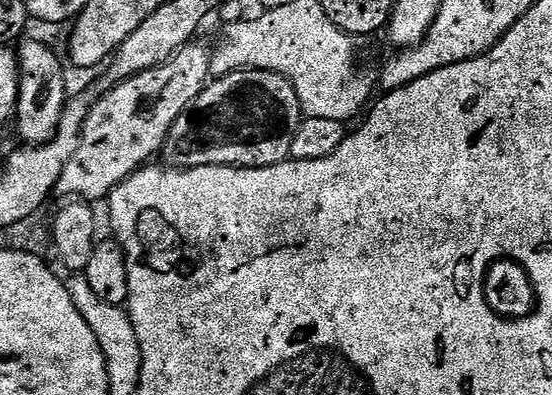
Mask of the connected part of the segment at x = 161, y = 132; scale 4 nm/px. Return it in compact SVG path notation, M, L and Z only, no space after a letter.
M193 41L154 69L146 69L103 92L93 102L84 122L78 153L62 169L56 191L64 197L85 201L107 200L119 183L126 181L161 154L174 121L210 82L210 51Z

